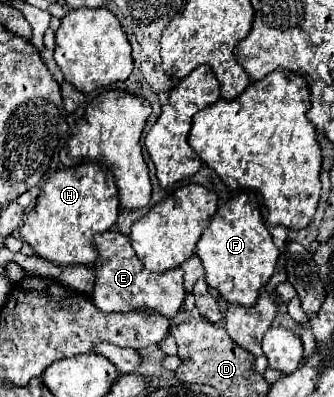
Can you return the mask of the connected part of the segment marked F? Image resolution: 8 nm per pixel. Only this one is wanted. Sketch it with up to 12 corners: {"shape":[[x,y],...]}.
{"shape":[[254,191],[218,207],[196,255],[228,303],[254,305],[278,247]]}

